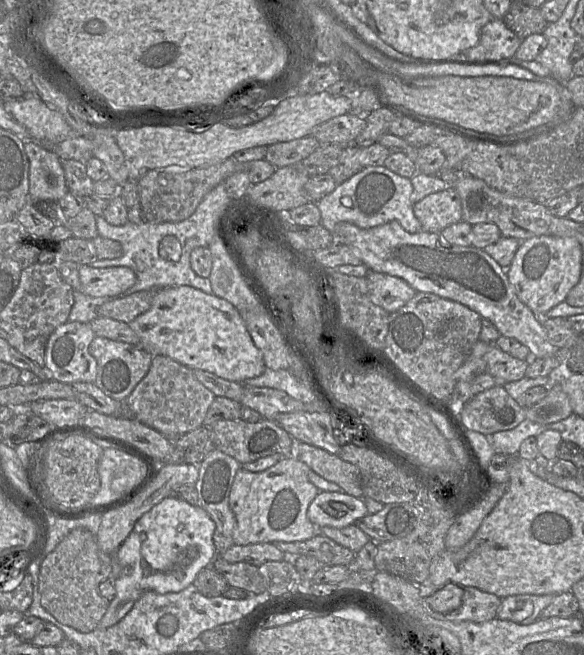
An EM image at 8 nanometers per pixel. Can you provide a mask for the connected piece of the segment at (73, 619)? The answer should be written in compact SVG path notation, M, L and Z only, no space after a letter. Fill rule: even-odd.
M73 529L42 561L39 573L41 605L60 623L88 633L98 627L110 601L99 593L99 584L111 578L112 556L98 546L88 529Z

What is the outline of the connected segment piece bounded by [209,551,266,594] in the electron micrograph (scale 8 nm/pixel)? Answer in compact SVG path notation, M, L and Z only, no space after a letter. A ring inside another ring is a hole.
M216 551L216 557L209 566L225 578L229 587L240 588L254 594L266 591L265 581L258 567L250 563L229 563L218 556Z

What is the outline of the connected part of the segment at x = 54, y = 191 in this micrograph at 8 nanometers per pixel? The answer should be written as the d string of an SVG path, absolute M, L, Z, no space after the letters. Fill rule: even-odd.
M33 139L24 141L24 149L29 160L30 201L58 201L64 197L69 190L60 157Z

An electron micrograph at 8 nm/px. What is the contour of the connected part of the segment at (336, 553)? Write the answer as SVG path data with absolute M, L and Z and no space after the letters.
M317 535L308 540L297 542L300 555L309 555L322 562L324 566L351 566L355 554L332 539Z

